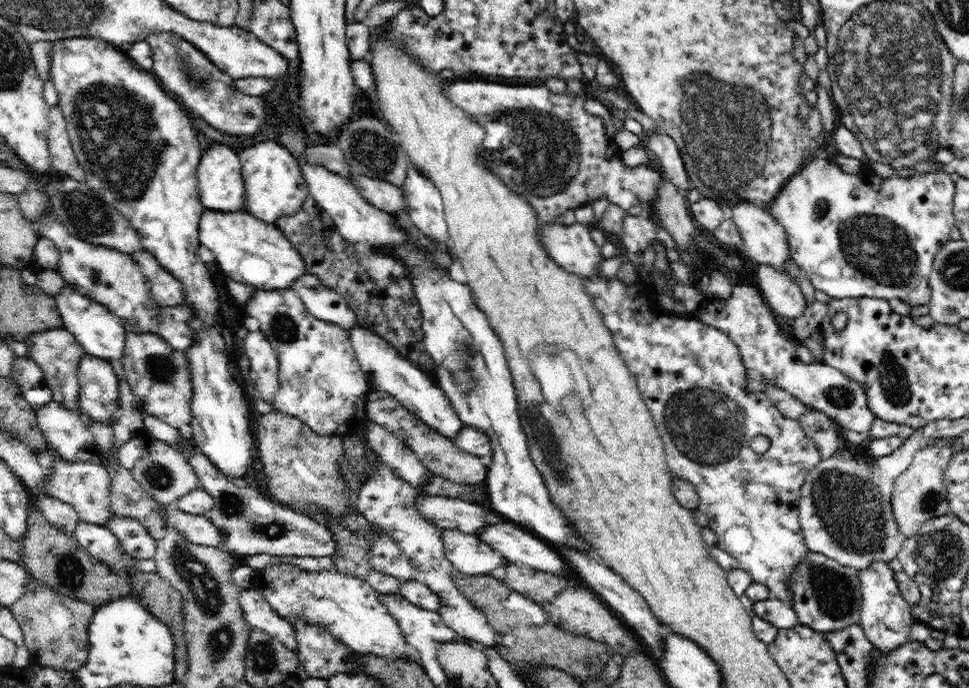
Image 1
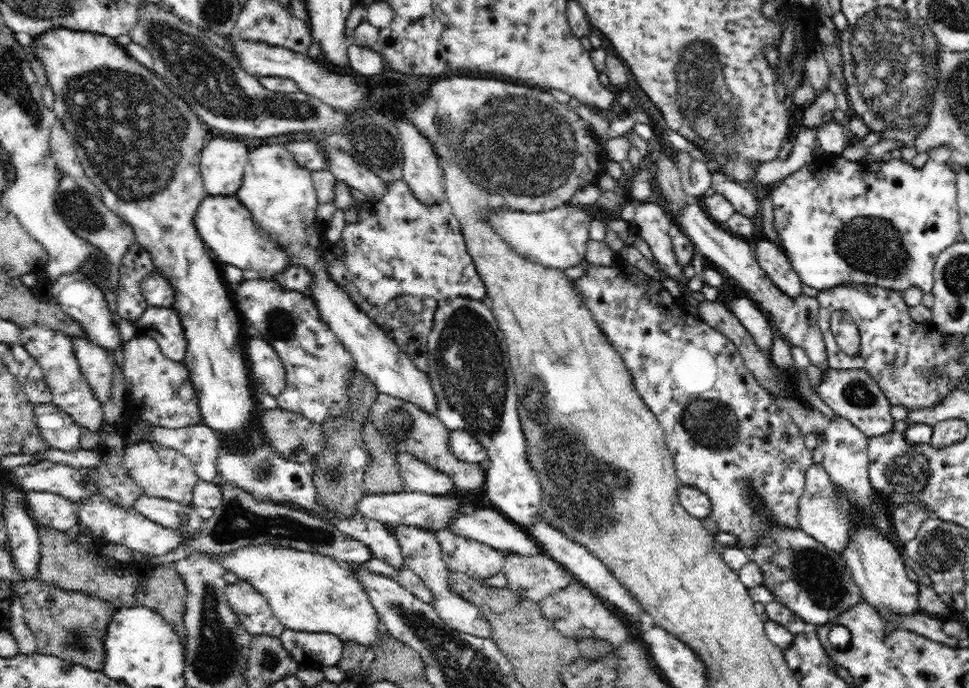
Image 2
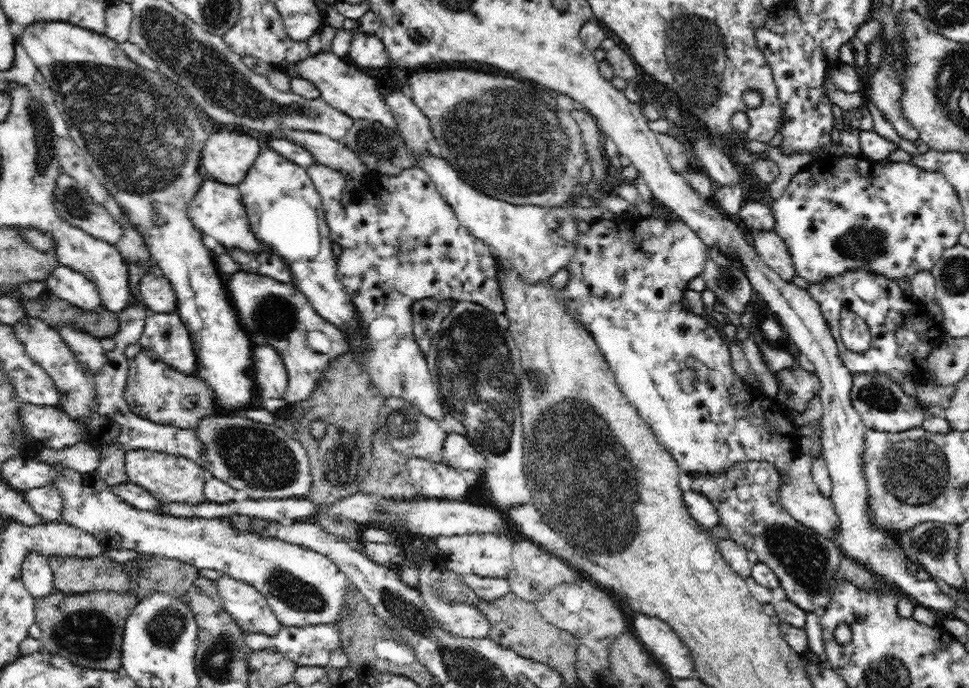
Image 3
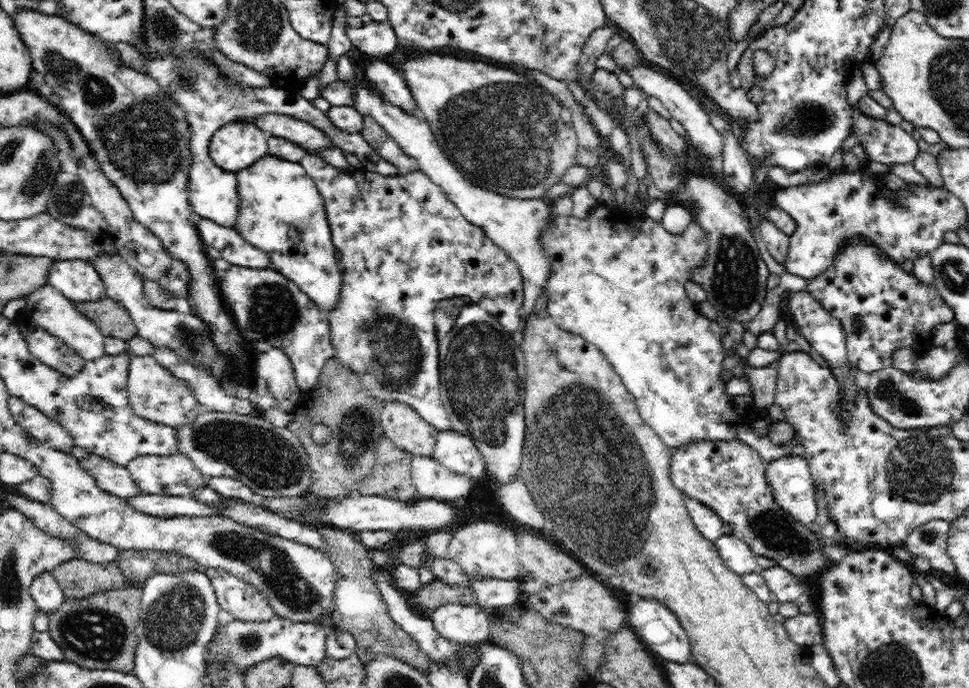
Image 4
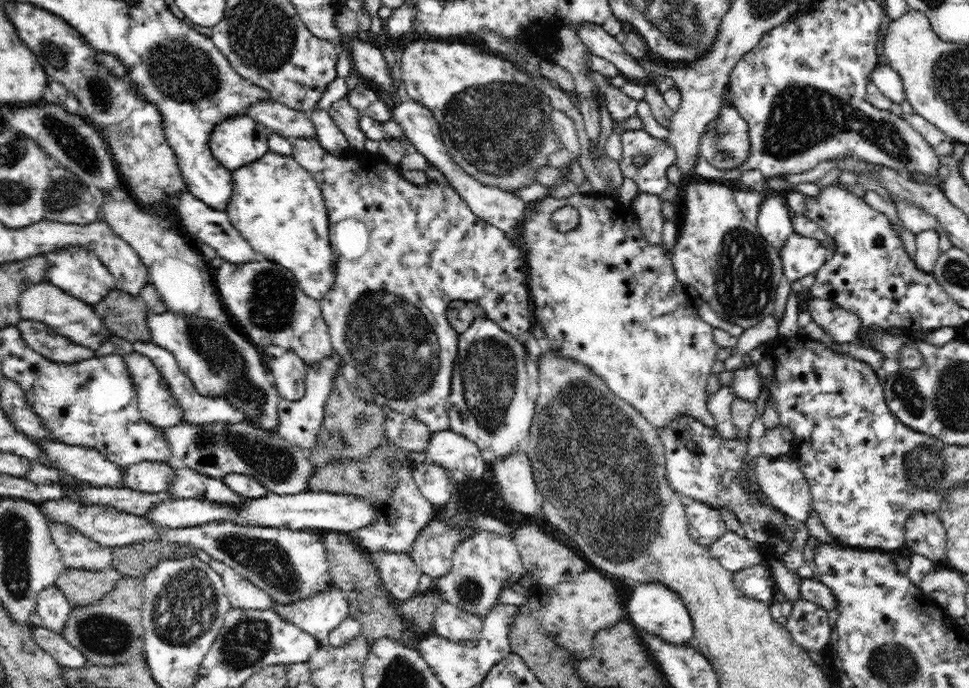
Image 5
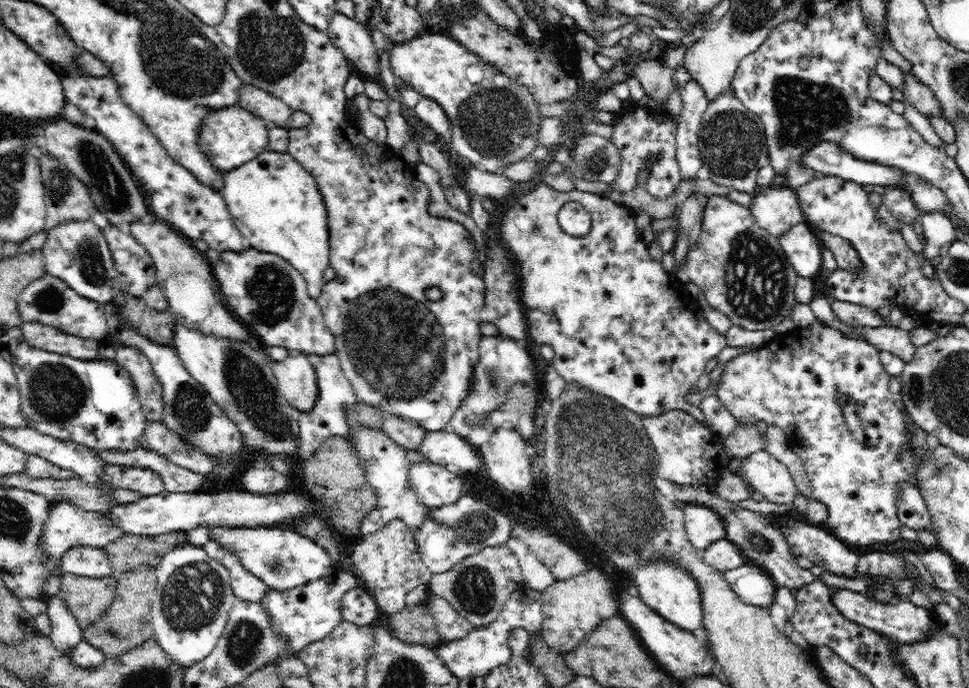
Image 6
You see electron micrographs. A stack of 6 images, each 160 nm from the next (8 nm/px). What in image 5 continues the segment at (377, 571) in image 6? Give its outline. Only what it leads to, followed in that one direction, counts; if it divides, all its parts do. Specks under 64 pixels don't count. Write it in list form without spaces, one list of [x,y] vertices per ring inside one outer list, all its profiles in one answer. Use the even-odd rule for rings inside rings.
[[[368,552],[369,562],[377,568],[383,589],[394,598],[408,600],[416,595],[422,578],[422,568],[418,567],[410,554],[392,552]]]

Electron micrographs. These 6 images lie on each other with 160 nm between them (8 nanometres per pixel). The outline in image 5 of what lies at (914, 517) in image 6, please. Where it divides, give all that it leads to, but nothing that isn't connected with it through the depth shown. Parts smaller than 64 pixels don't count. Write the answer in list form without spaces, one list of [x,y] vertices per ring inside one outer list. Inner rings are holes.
[[[914,512],[904,526],[905,551],[922,555],[934,564],[946,559],[946,529],[937,513]]]

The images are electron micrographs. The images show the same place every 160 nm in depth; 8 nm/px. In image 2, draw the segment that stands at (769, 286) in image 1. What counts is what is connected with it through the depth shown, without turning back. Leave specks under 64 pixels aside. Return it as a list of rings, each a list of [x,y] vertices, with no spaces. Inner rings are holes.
[[[757,234],[753,241],[753,252],[758,264],[767,272],[773,283],[789,296],[802,295],[803,282],[793,269],[791,262],[765,234]]]

